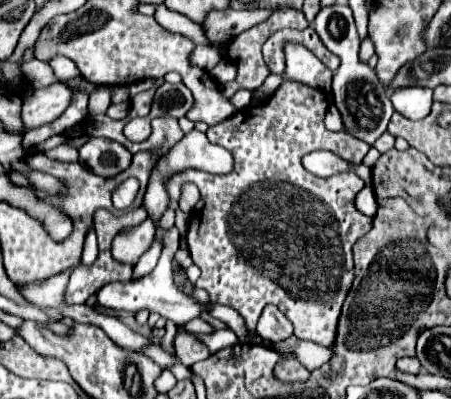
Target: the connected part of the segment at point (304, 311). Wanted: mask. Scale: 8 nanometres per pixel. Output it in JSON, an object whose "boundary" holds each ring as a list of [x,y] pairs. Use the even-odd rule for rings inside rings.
{"boundary":[[[287,80],[265,102],[245,106],[243,110],[237,110],[233,118],[227,118],[225,122],[209,128],[209,142],[223,146],[233,154],[233,170],[229,174],[185,170],[173,176],[167,184],[171,198],[179,198],[181,188],[187,182],[199,188],[201,198],[195,204],[187,232],[191,258],[201,268],[197,288],[207,290],[211,302],[225,304],[241,312],[251,344],[265,344],[273,348],[273,344],[255,334],[257,320],[261,316],[263,304],[267,302],[279,306],[279,310],[291,320],[295,336],[301,340],[331,348],[333,338],[337,336],[337,318],[341,316],[343,300],[355,278],[351,248],[371,228],[371,218],[357,212],[353,204],[365,182],[353,172],[319,178],[303,168],[301,158],[313,150],[331,150],[345,160],[361,162],[369,150],[369,144],[353,138],[347,132],[327,130],[323,124],[327,106],[329,102],[319,88]]]}

